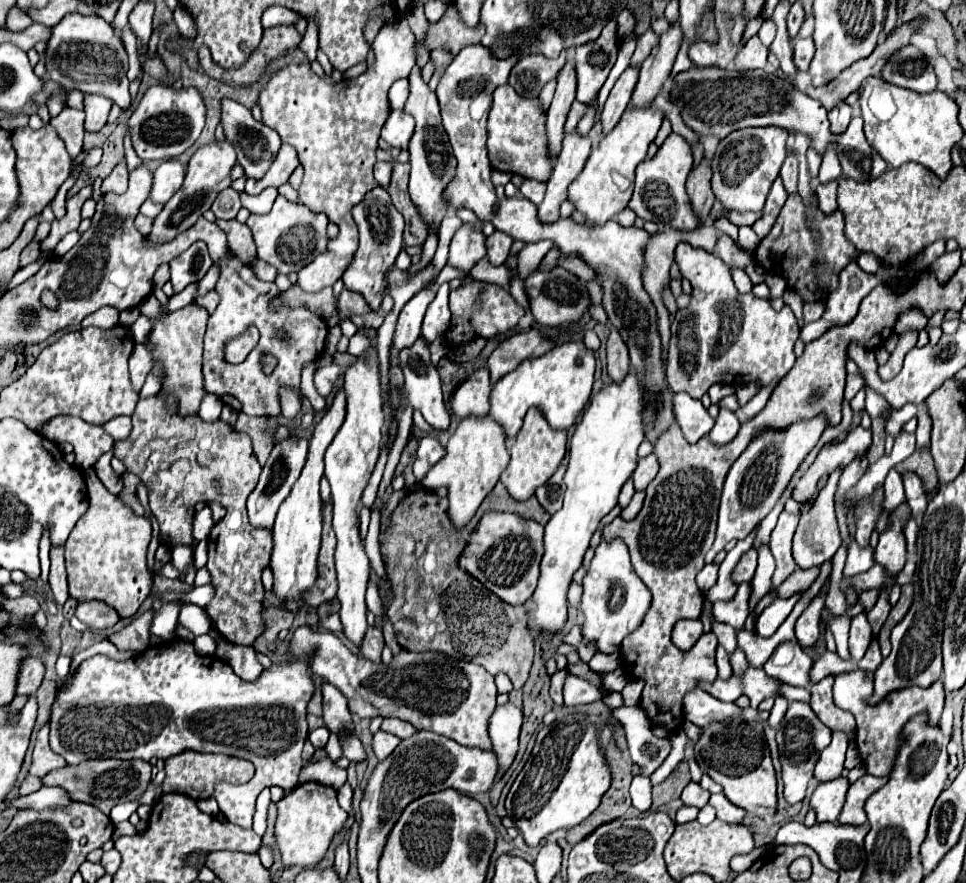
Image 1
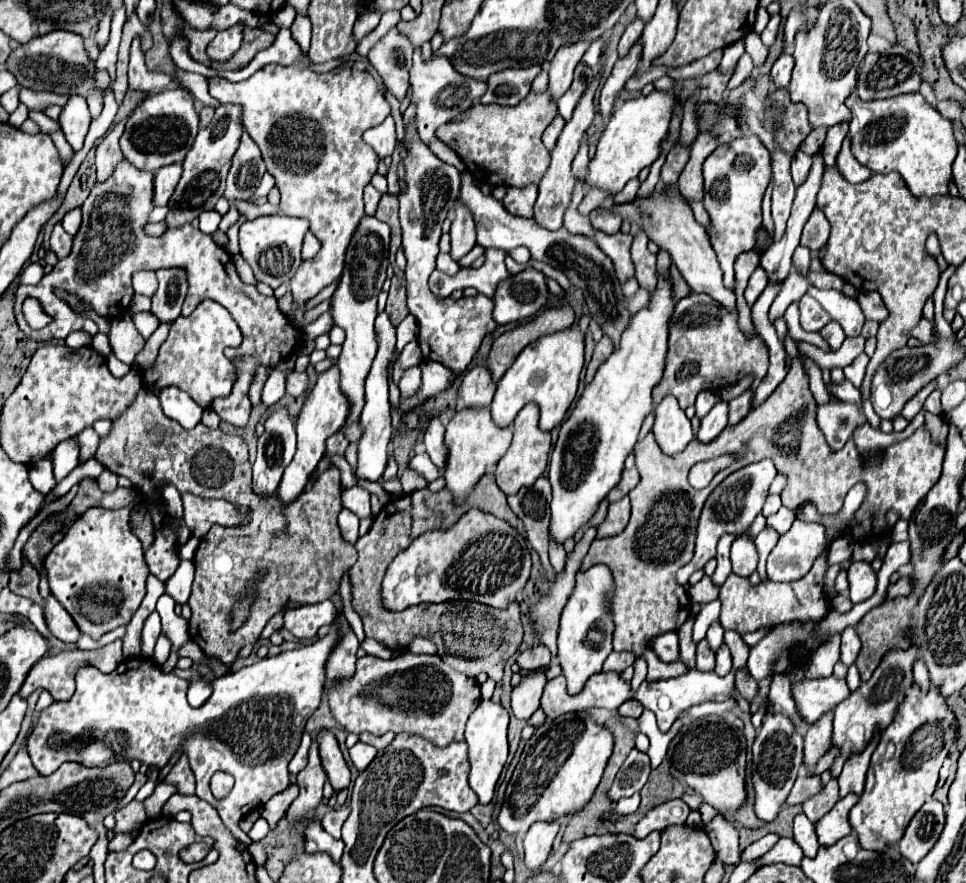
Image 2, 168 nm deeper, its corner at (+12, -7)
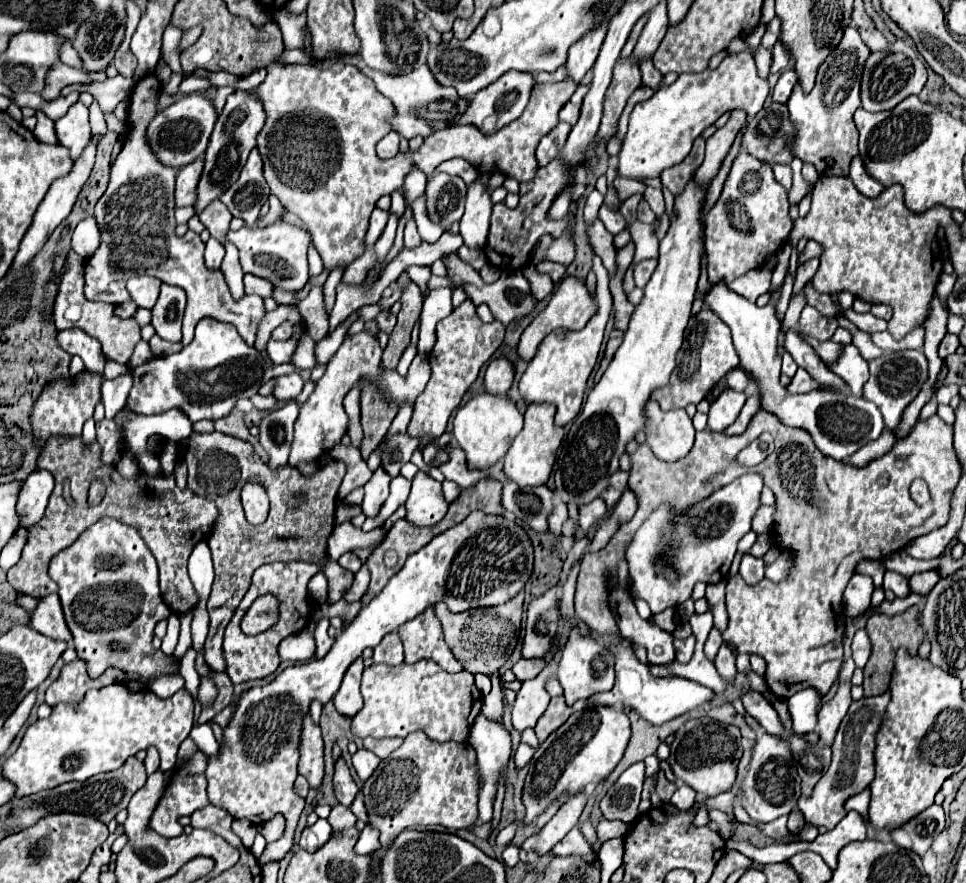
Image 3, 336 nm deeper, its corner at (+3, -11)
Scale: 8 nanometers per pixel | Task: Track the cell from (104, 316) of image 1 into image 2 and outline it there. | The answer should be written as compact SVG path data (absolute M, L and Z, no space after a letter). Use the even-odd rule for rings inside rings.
M72 332L64 342L66 342L68 348L74 348L74 350L76 350L76 348L86 346L90 340L92 340L92 338L90 338L88 334L84 334L84 332Z

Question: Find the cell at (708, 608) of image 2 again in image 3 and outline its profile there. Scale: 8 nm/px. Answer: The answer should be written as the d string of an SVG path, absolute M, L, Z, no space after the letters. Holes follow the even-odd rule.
M689 636L687 640L677 640L677 662L689 662L693 658L693 650L695 650L695 636Z

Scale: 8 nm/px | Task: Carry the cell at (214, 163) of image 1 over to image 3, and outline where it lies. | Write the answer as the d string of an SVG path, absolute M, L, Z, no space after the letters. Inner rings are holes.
M235 90L227 98L227 104L225 104L223 112L219 114L211 140L207 144L205 166L201 172L199 186L197 186L197 202L195 202L197 214L201 214L211 202L219 200L219 196L223 192L227 192L227 188L231 188L231 184L235 184L235 180L239 178L239 172L243 170L243 164L247 162L249 152L255 148L255 136L259 134L263 124L265 124L263 106L251 92Z

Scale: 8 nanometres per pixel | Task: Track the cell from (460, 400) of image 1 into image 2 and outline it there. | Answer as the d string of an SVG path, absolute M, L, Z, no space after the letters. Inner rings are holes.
M474 366L462 380L460 400L464 406L490 406L496 392L496 384L486 366Z

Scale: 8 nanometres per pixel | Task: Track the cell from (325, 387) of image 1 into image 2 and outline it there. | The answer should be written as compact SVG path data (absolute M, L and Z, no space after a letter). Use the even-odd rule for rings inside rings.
M292 372L292 374L288 374L288 378L286 378L286 394L290 394L290 396L302 396L304 392L306 392L306 388L308 388L308 376L302 372Z

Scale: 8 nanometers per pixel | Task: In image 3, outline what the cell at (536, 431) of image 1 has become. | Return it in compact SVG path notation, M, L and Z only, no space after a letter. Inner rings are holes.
M529 404L527 412L525 412L525 426L523 430L515 436L507 456L505 456L505 474L511 482L519 484L519 486L527 486L527 484L545 484L551 476L553 464L555 464L555 452L561 446L561 440L565 436L563 428L557 428L553 424L553 416L555 416L555 406L553 404Z

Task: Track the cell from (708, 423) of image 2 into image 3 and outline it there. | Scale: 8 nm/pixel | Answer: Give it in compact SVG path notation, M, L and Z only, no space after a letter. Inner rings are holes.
M727 390L723 392L709 410L709 422L707 428L711 432L725 432L739 416L743 404L745 404L745 394L743 392L735 392L735 390Z

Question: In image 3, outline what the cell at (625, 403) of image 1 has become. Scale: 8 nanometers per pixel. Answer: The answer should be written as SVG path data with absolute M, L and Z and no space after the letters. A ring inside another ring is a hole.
M693 180L687 184L685 192L675 198L675 214L669 232L659 244L659 264L645 286L641 304L631 316L623 344L601 380L587 394L581 412L567 430L567 438L563 438L553 466L555 492L561 494L563 502L583 506L607 490L611 474L619 470L619 458L625 454L625 446L635 440L637 432L645 432L645 406L651 392L669 382L675 356L683 344L683 332L691 316L701 270L703 198L705 188L699 188Z

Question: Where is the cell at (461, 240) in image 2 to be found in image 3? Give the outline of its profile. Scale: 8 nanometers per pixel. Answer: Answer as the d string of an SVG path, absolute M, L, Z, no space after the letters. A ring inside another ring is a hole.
M481 174L479 180L469 186L467 200L465 200L465 214L459 222L465 246L471 250L483 250L483 244L487 244L489 218L493 208L493 202L485 190L487 180L489 174Z

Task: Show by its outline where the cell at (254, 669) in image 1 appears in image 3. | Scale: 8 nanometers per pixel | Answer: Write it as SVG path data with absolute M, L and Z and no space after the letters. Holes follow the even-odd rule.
M101 518L91 528L87 528L69 548L53 556L49 566L49 576L59 586L59 598L63 604L67 626L73 634L73 642L79 658L87 660L89 676L97 678L105 668L115 666L127 674L139 674L147 680L155 680L163 674L177 674L180 661L175 656L167 656L151 646L153 628L159 620L167 618L171 610L163 604L159 592L159 570L151 550L139 536L139 532L127 524L121 524L115 518Z

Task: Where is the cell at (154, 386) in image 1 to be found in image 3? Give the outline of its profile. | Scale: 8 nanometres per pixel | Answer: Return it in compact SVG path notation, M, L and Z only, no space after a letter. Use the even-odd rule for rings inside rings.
M141 340L141 342L135 346L135 352L133 352L129 364L145 364L145 362L151 360L151 358L155 358L155 354L151 352L151 346Z

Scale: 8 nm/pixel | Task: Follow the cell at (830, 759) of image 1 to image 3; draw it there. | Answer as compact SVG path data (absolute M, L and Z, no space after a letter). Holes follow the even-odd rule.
M839 684L837 694L831 700L827 700L823 704L823 708L819 710L817 734L819 734L819 742L823 746L831 746L833 744L837 728L839 728L843 716L847 714L849 704L853 702L851 694L849 694L849 688L851 688L851 684Z

